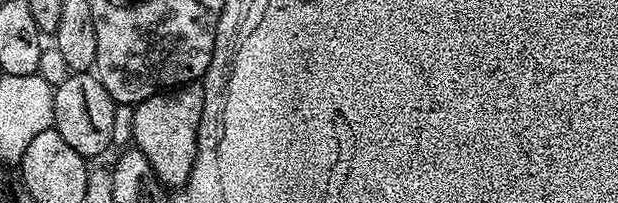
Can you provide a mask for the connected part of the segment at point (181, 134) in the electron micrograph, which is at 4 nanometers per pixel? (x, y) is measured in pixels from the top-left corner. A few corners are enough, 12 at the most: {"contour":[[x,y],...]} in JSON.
{"contour":[[197,84],[133,106],[133,144],[185,186],[206,105]]}

